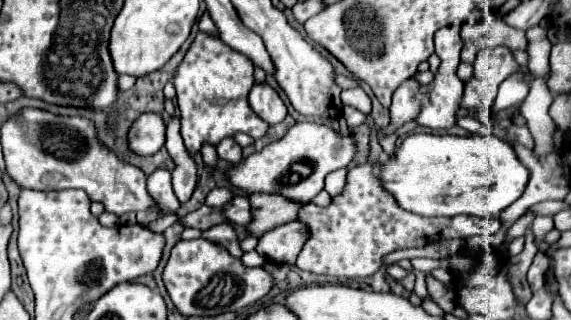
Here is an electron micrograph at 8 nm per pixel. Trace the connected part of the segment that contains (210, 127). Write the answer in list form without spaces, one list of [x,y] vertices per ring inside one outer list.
[[[206,33],[196,35],[174,77],[174,85],[178,91],[176,99],[182,117],[180,135],[190,153],[200,153],[204,143],[216,145],[220,143],[220,139],[234,137],[236,133],[246,133],[252,139],[262,139],[266,135],[270,125],[254,115],[248,105],[252,83],[254,65],[246,55],[230,49],[218,37]]]

